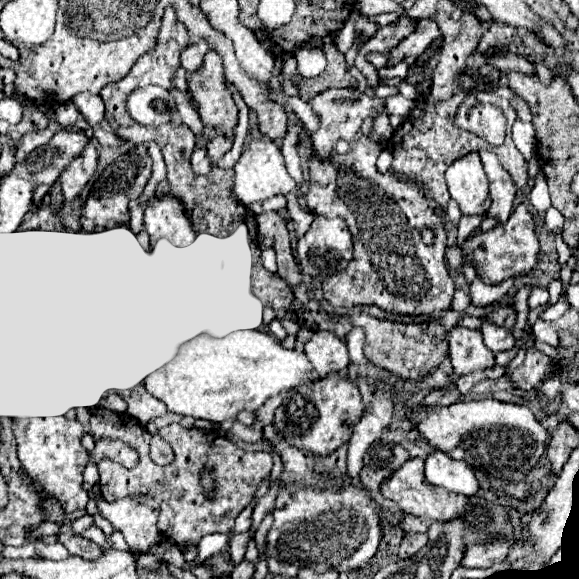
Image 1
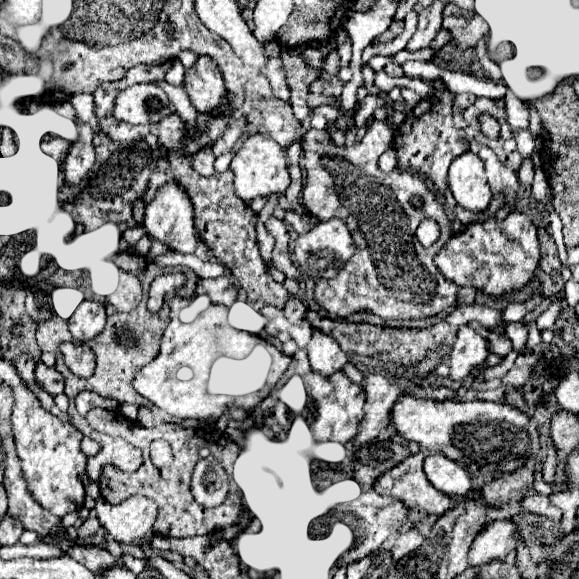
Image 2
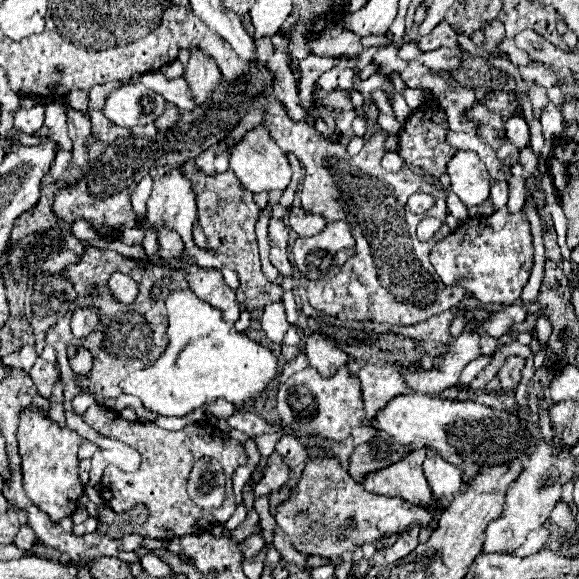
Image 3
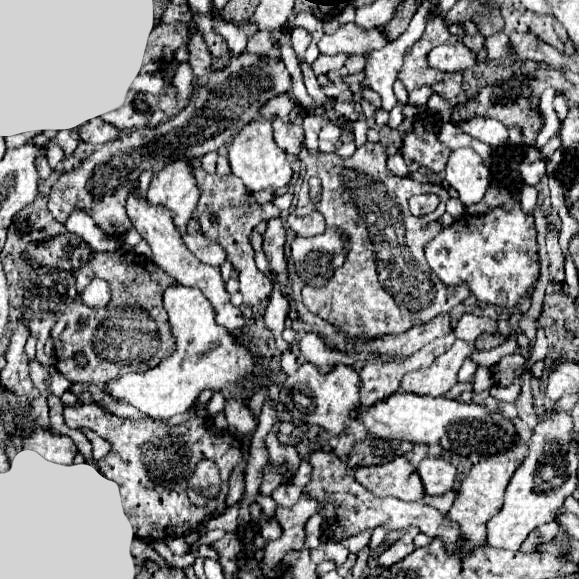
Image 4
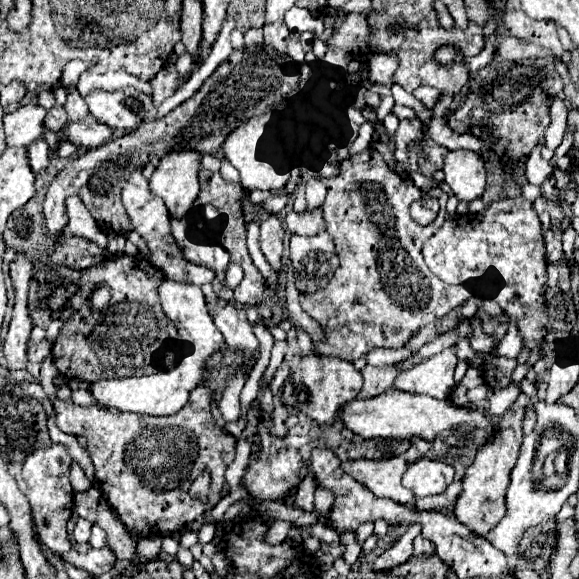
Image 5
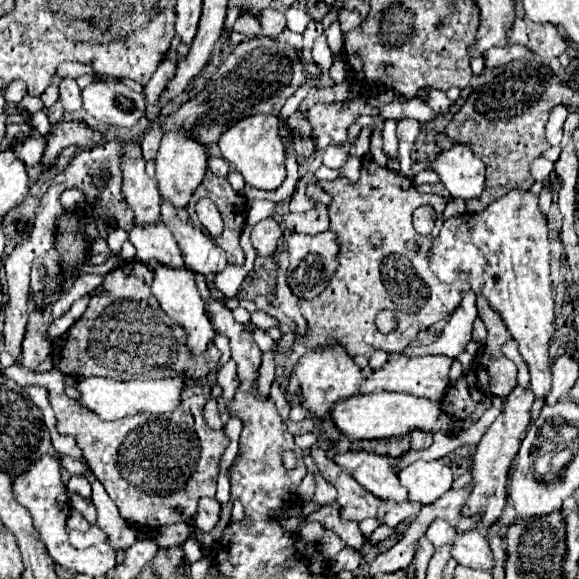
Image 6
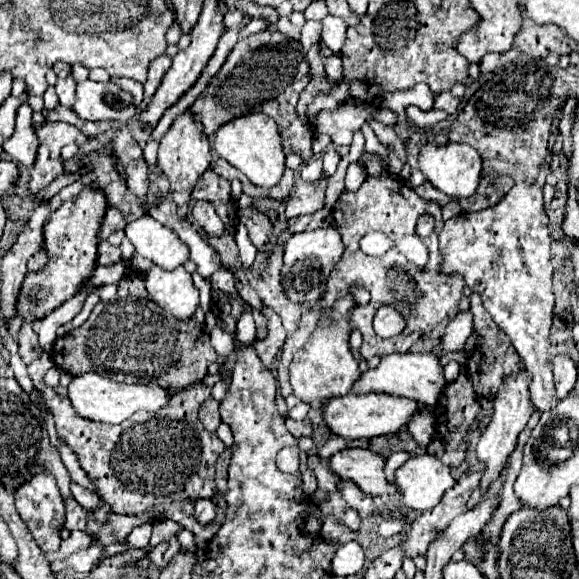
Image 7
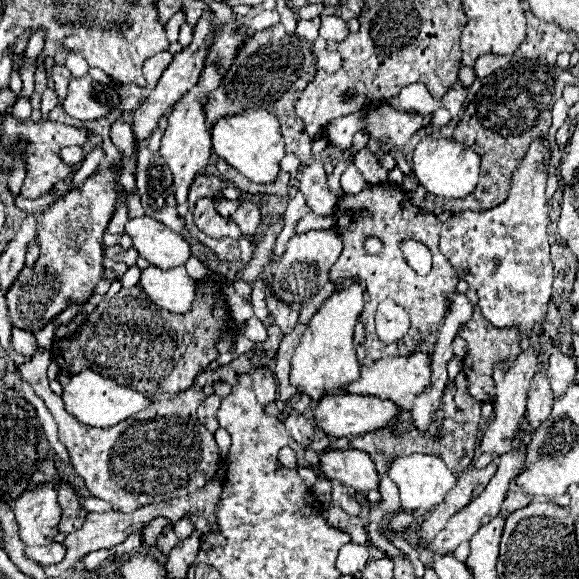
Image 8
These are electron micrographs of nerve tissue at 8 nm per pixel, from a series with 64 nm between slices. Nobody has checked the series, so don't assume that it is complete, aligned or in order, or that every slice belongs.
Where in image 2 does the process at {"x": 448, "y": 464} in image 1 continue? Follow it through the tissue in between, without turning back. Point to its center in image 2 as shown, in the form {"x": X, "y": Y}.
{"x": 444, "y": 474}

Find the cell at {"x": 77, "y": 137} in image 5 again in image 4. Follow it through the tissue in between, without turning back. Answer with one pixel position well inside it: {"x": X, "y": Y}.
{"x": 97, "y": 132}

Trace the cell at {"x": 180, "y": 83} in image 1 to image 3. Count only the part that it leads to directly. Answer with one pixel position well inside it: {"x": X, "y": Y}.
{"x": 175, "y": 70}

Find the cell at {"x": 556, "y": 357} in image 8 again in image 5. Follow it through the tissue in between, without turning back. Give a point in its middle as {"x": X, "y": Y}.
{"x": 565, "y": 373}

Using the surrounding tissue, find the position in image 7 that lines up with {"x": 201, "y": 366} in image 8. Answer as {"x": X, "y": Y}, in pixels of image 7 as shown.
{"x": 201, "y": 366}

